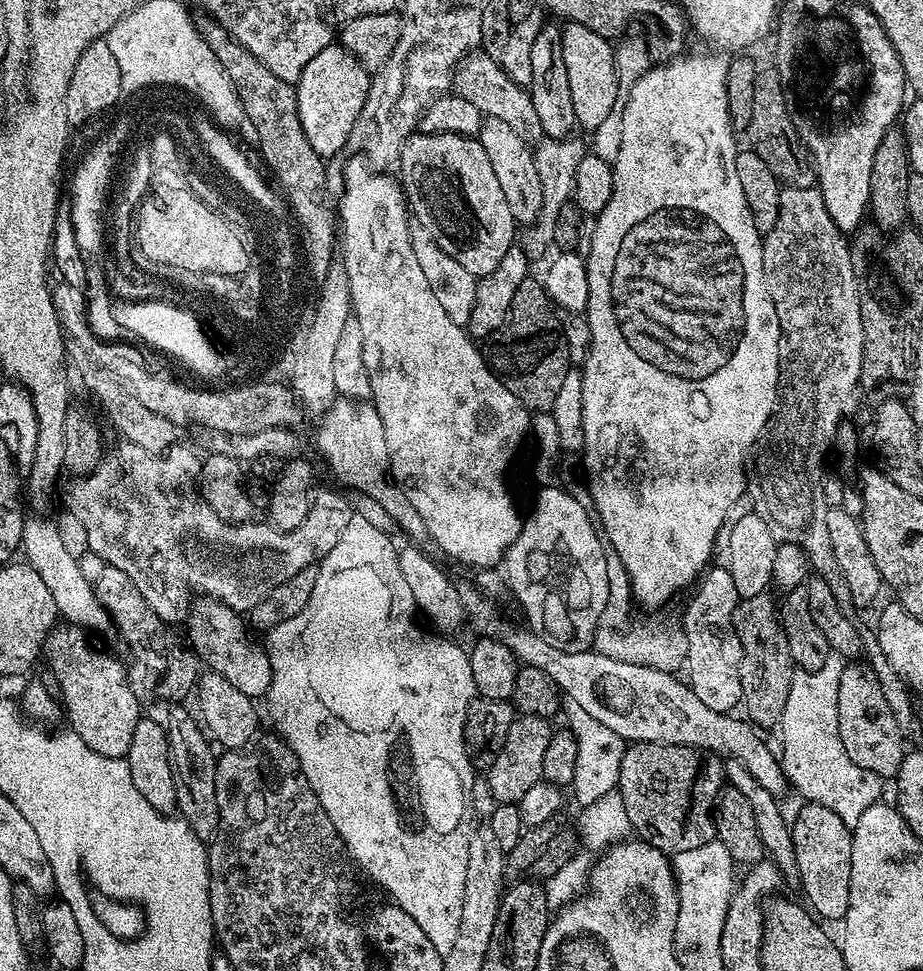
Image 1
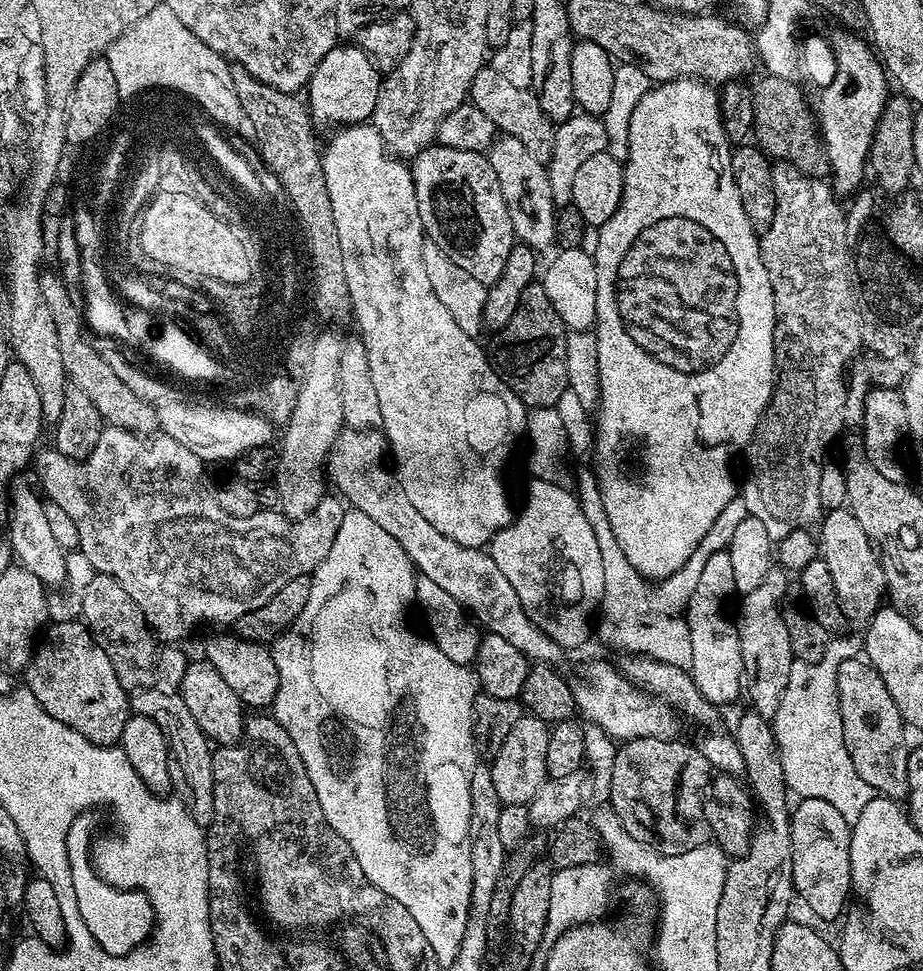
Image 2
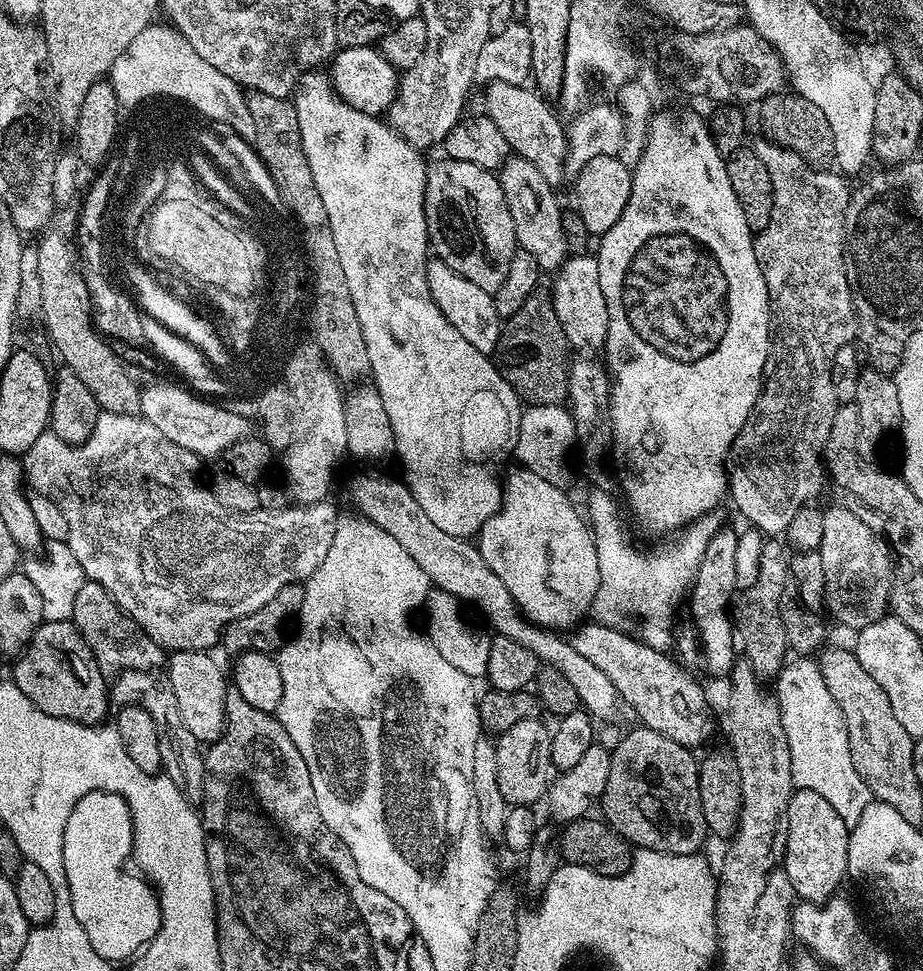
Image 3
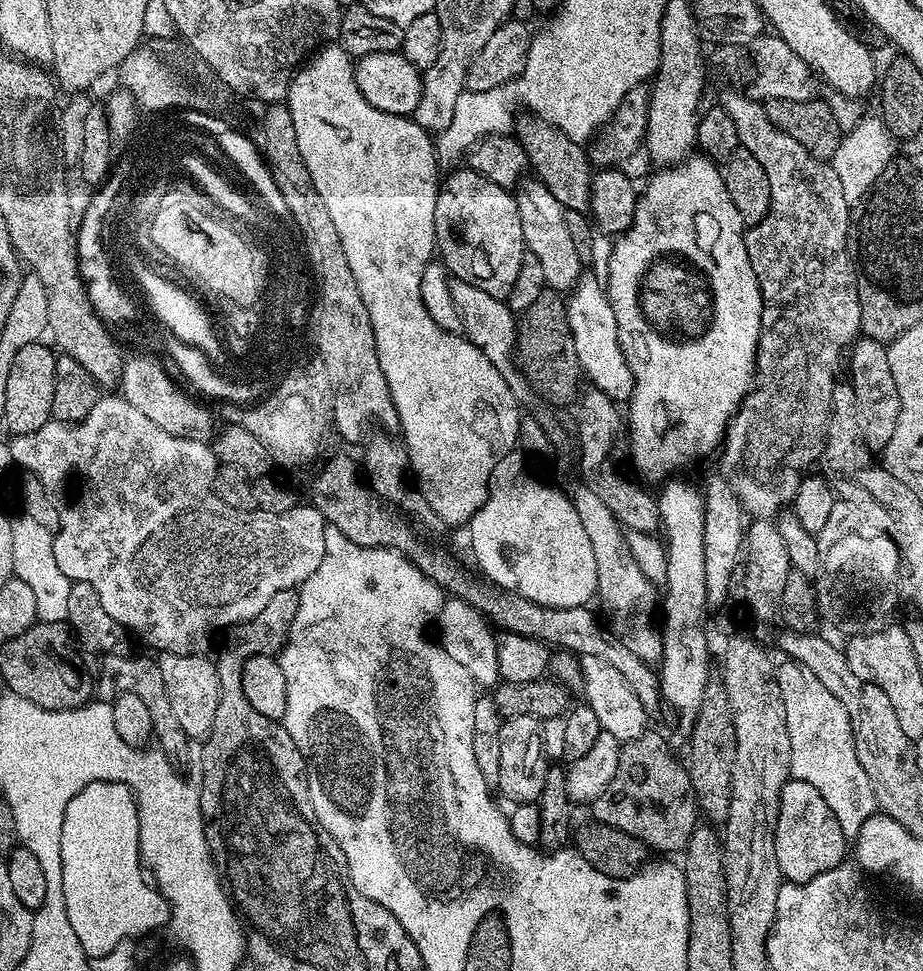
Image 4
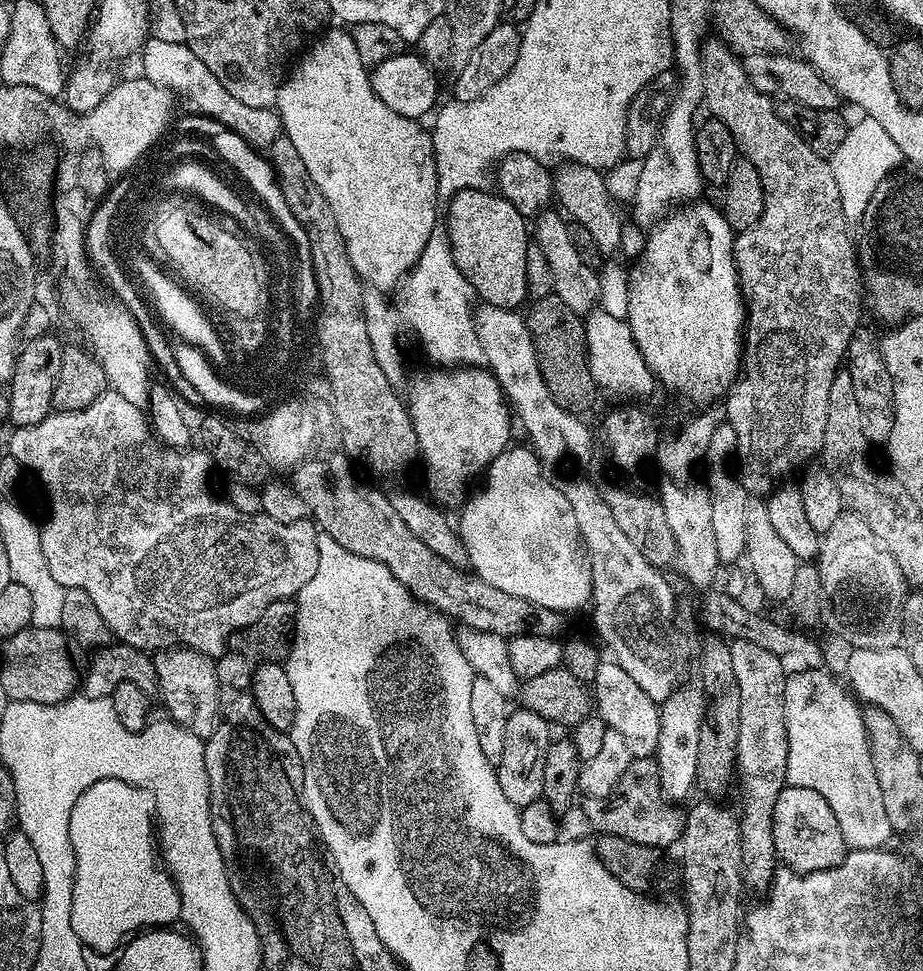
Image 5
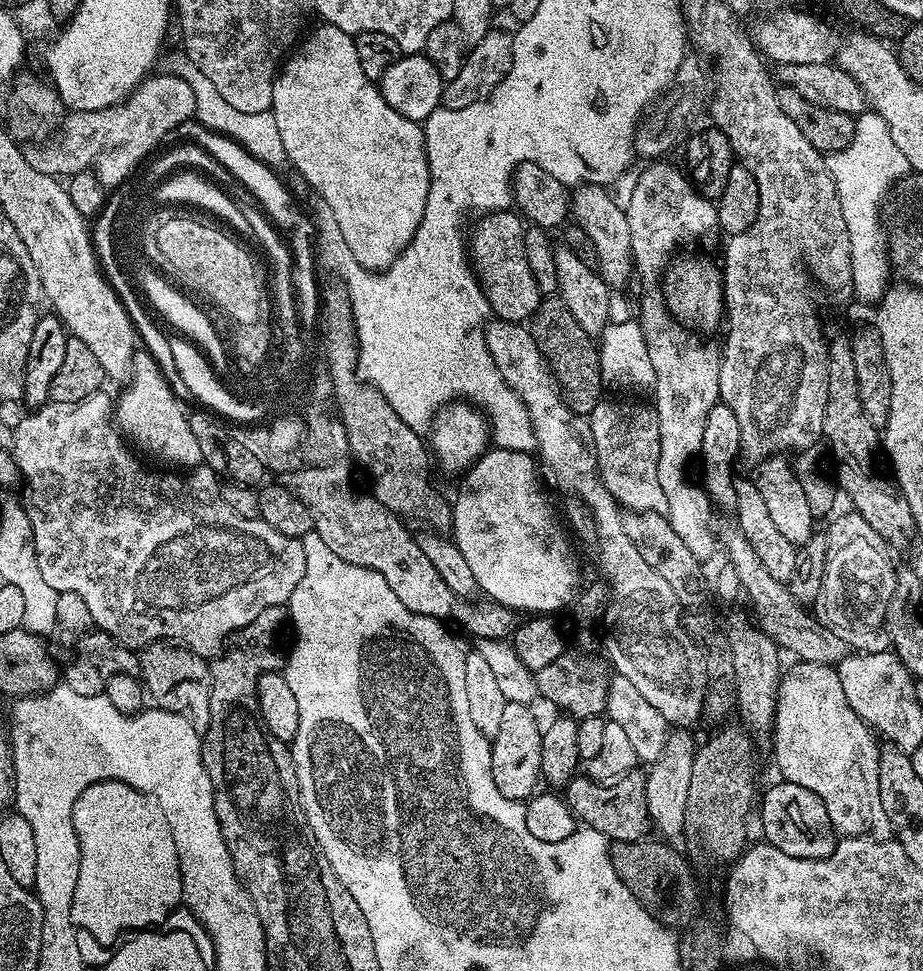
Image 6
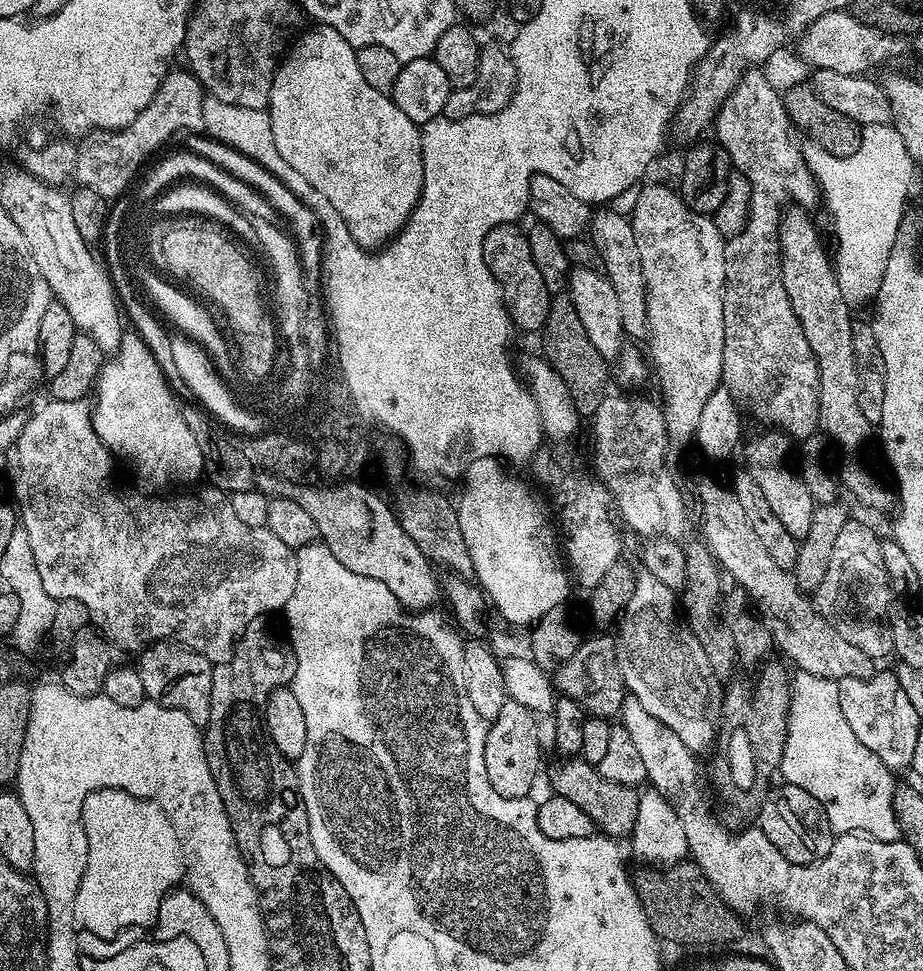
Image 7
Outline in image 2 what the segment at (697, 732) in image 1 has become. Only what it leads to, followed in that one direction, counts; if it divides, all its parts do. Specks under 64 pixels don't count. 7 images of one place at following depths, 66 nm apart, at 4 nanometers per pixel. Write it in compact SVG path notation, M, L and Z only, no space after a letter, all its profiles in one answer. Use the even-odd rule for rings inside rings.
M596 660L584 672L584 680L572 684L572 693L577 709L588 715L587 719L598 725L607 736L617 742L634 738L673 739L680 728L677 713L671 704L655 696L645 687L636 684L623 675L615 663L607 664Z

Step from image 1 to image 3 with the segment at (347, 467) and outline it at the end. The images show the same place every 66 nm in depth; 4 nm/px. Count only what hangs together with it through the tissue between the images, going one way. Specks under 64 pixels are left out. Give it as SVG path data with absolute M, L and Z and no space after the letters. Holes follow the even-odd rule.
M368 472L354 477L352 500L356 503L355 511L364 519L374 522L374 526L386 530L390 538L395 538L406 549L406 554L410 554L410 558L414 558L414 562L422 566L422 570L435 587L454 594L465 605L473 604L492 623L491 631L495 635L511 638L514 642L526 646L526 650L530 650L540 659L541 665L562 670L562 674L574 685L574 690L578 690L580 703L589 716L597 721L614 719L616 711L622 708L622 701L610 678L598 670L589 659L582 658L568 638L557 631L532 623L520 611L510 590L506 590L506 582L502 582L502 578L498 578L498 574L490 570L479 547L471 539L446 534L446 530L438 530L438 526L430 522L430 517L422 514L422 506L414 502L407 483L397 480L391 480L388 476L371 476Z

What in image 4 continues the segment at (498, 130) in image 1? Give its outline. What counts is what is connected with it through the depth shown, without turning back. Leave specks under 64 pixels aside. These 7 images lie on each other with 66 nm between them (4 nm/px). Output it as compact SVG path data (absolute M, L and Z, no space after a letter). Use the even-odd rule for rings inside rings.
M539 178L521 179L514 195L518 206L518 215L522 217L522 234L524 247L538 258L546 277L546 285L564 294L572 290L582 273L582 262L578 258L578 250L574 250L574 238L570 238L570 230L566 230L566 214L564 207L546 190Z

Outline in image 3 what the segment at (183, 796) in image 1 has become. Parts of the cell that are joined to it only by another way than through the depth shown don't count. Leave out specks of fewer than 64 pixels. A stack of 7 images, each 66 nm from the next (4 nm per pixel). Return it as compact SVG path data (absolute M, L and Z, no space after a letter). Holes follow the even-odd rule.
M126 670L119 673L115 677L116 681L112 680L110 684L110 700L113 705L123 706L125 704L137 704L142 706L142 710L146 710L146 714L150 714L150 718L154 718L154 726L158 726L158 746L162 750L162 762L160 767L163 775L170 778L170 782L174 782L174 786L178 786L178 790L182 790L182 794L192 803L193 806L199 805L204 799L204 752L202 751L201 741L194 738L194 734L190 734L190 730L186 727L186 722L182 722L182 714L178 714L178 698L174 698L174 690L168 685L167 675L161 674L156 670Z

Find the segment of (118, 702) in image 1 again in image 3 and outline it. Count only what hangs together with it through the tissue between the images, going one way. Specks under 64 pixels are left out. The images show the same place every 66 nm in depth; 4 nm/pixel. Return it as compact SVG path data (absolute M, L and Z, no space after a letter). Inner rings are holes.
M71 620L41 623L13 664L12 682L50 717L99 725L110 709L110 686L105 673Z

